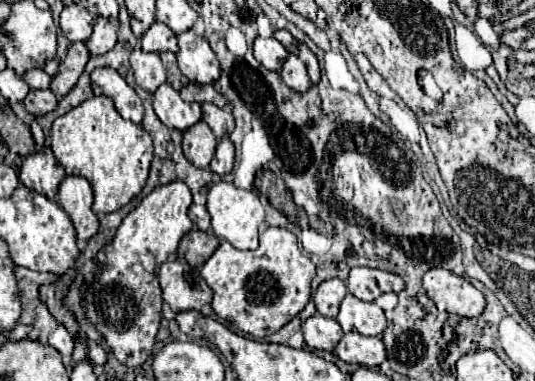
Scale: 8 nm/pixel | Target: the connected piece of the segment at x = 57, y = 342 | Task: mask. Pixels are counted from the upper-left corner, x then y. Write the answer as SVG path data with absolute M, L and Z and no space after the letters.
M58 326L50 336L50 344L60 352L62 357L71 356L74 350L74 336L64 326Z

